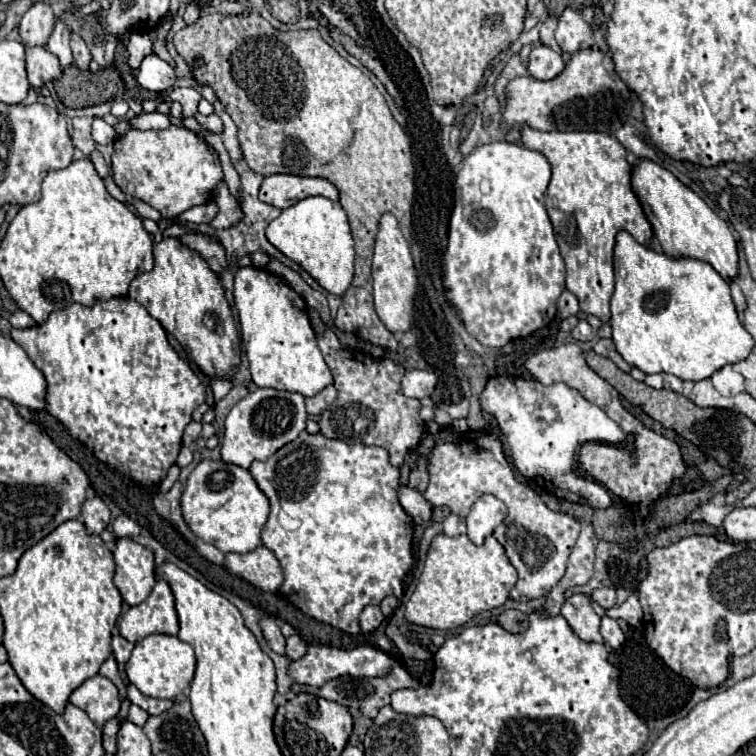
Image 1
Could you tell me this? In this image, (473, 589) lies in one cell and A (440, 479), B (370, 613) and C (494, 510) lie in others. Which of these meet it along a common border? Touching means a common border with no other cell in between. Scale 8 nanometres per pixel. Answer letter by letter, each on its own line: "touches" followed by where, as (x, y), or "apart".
A: touches (509, 562)
B: apart
C: touches (475, 543)

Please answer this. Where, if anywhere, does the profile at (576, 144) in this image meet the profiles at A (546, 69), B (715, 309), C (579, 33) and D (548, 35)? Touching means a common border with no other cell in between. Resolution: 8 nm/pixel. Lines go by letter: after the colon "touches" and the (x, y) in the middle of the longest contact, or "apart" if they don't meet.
A: apart
B: touches (613, 261)
C: apart
D: apart

